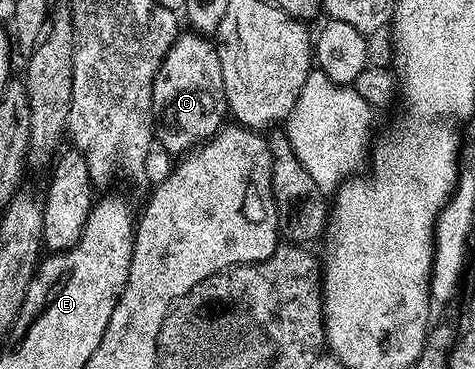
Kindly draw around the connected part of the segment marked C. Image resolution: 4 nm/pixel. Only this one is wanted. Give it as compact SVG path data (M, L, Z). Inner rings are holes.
M199 33L187 34L177 34L152 86L154 139L175 157L183 156L204 140L211 139L225 126L229 114L215 42Z

